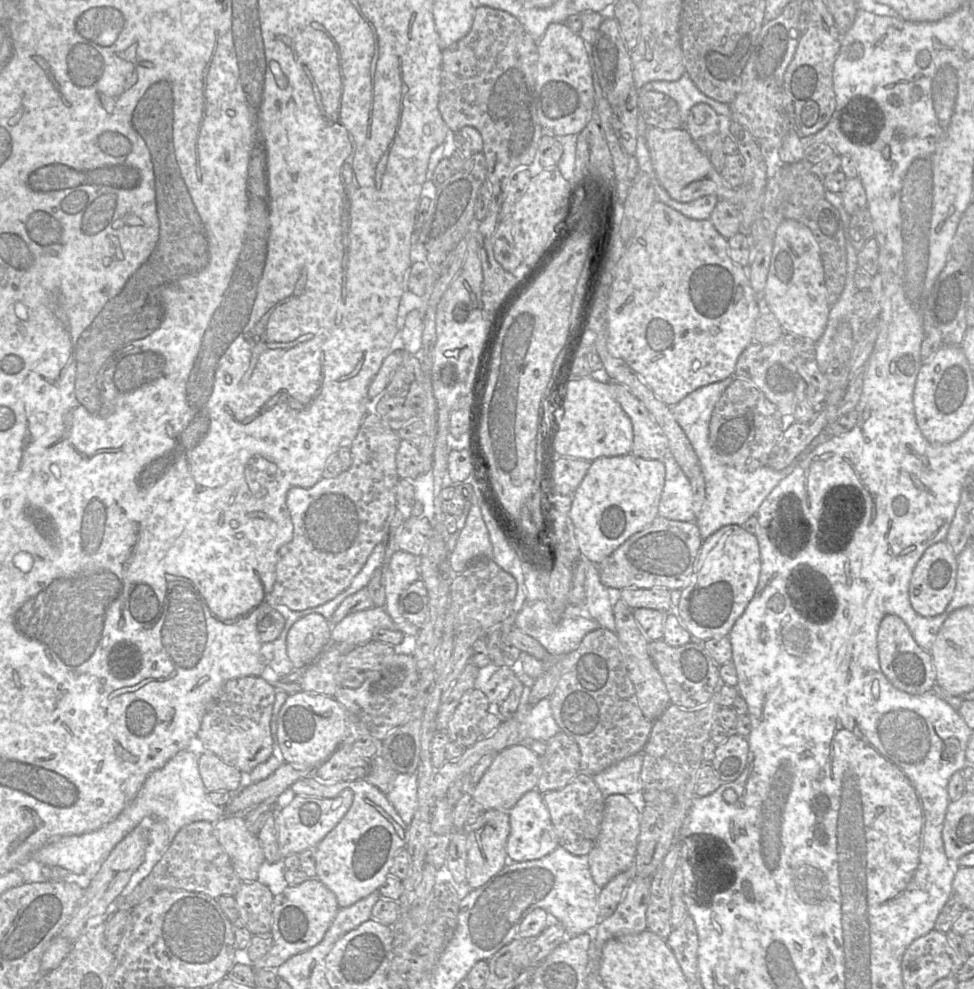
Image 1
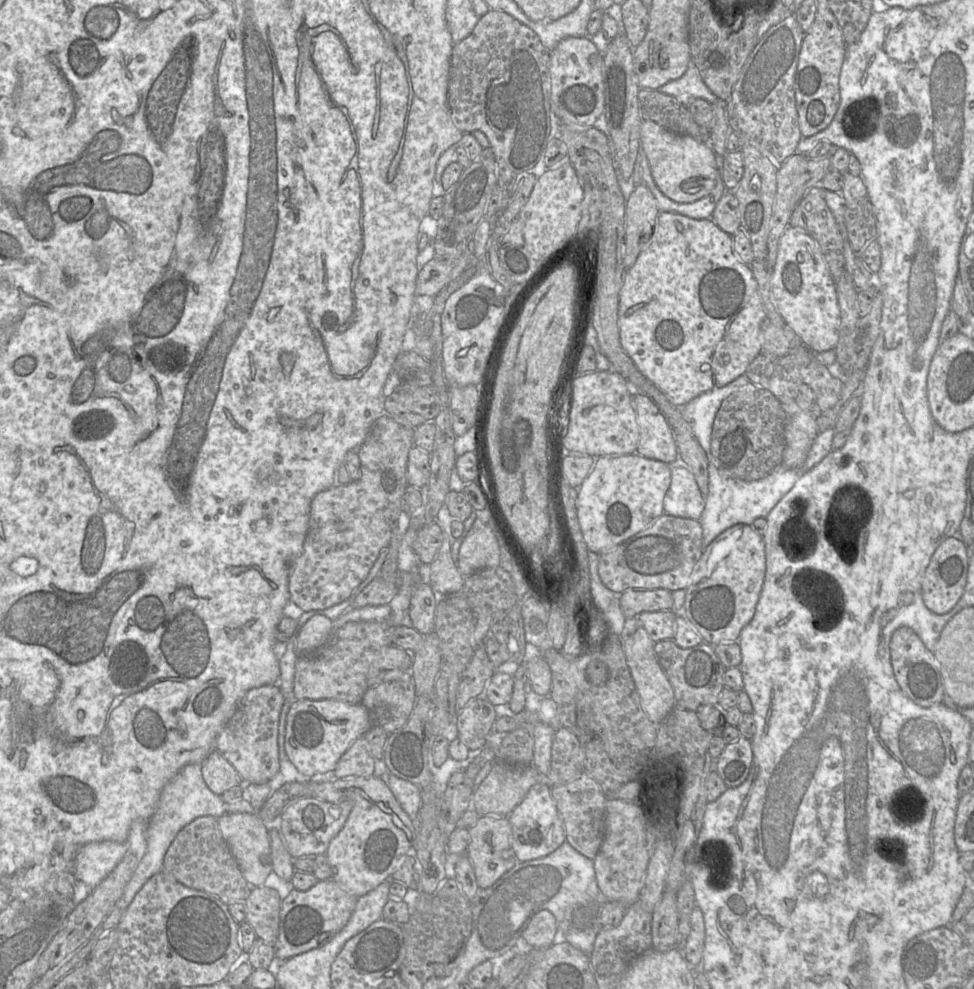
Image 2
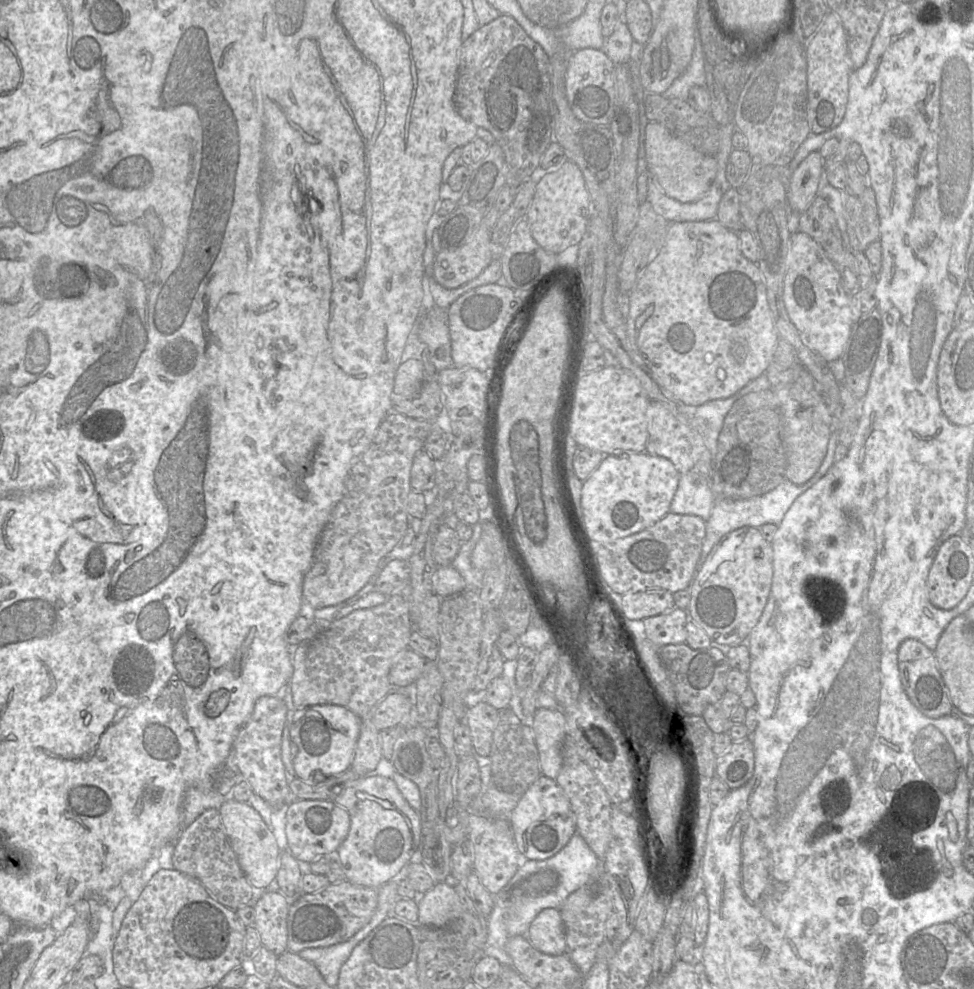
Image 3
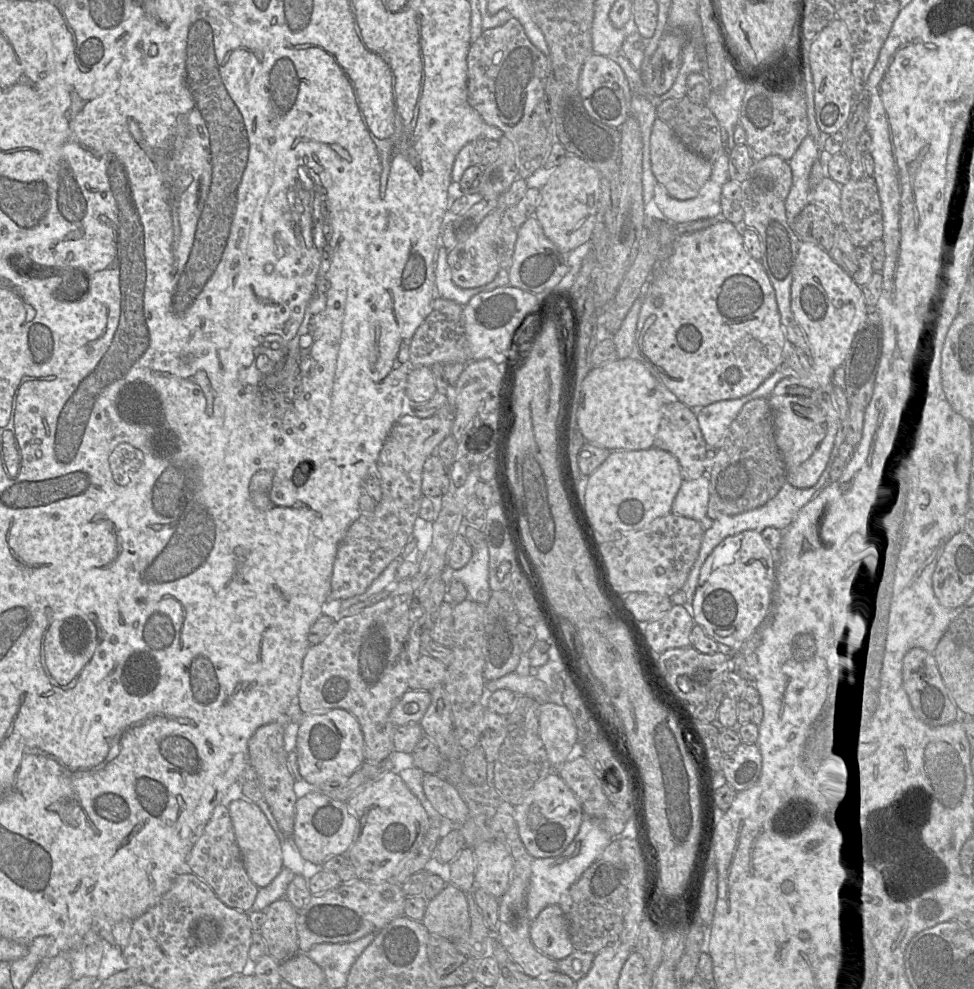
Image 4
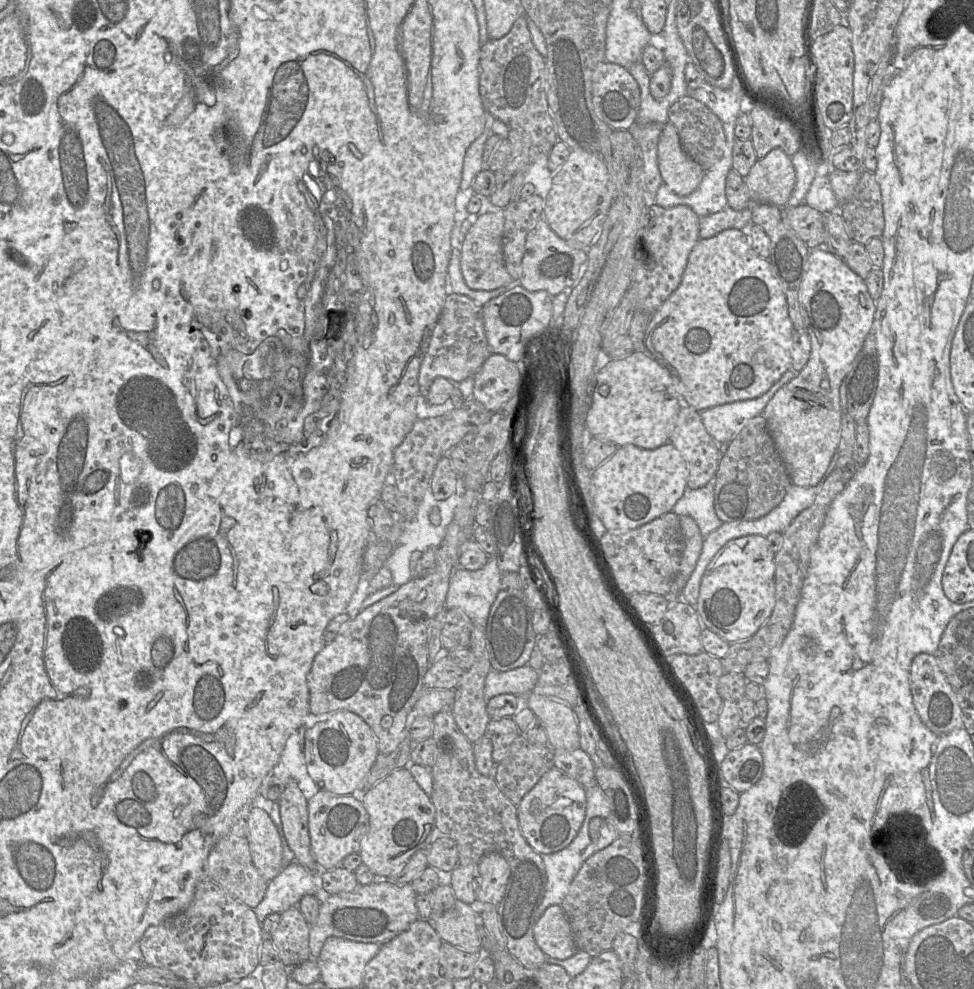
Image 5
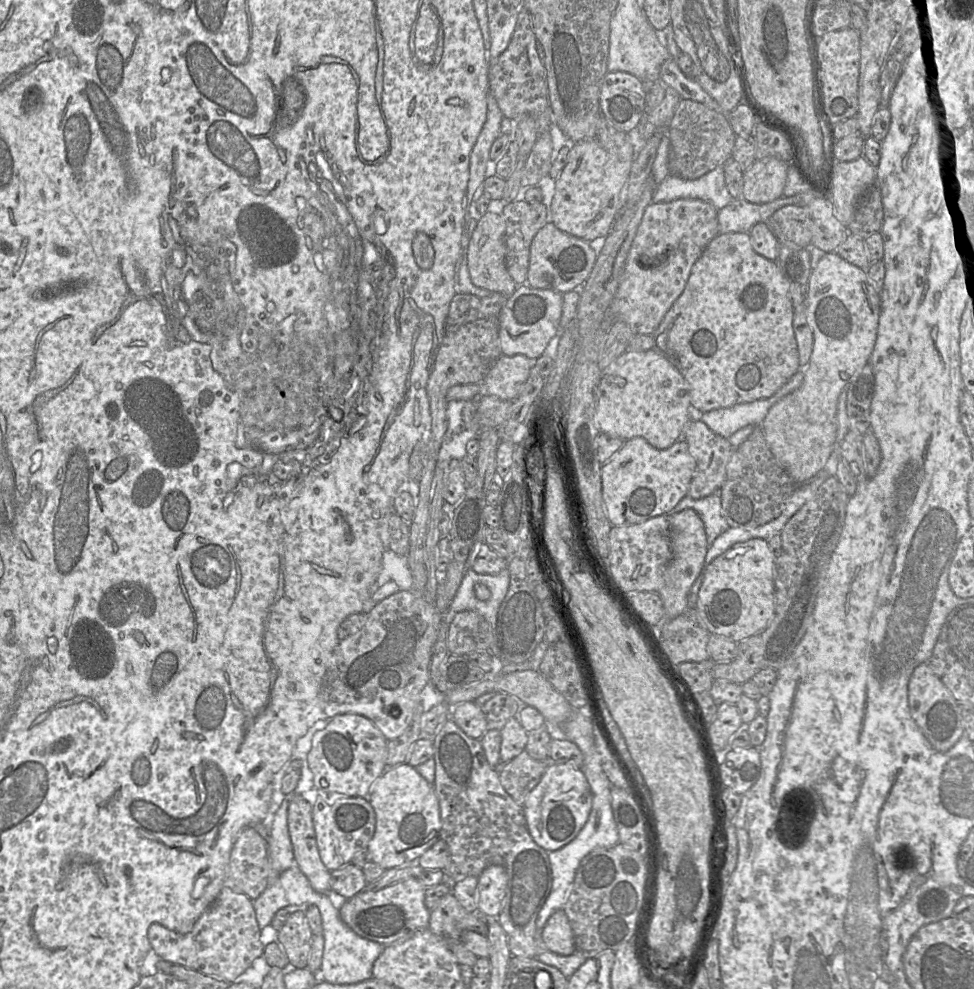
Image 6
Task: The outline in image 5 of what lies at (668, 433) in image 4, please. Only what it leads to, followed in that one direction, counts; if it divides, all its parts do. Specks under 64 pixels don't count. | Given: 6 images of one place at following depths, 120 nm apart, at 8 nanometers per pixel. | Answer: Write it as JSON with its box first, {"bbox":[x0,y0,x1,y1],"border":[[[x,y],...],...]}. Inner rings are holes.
{"bbox":[669,407,723,488],"border":[[[693,407],[680,408],[669,442],[686,461],[688,488],[703,487],[715,477],[723,453],[707,432],[699,411]]]}

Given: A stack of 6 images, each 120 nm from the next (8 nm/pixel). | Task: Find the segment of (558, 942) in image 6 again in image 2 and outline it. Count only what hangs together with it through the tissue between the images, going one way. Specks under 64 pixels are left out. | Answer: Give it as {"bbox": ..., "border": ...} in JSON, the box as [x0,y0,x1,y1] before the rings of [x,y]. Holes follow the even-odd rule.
{"bbox":[522,910,559,949],"border":[[[541,910],[530,920],[522,938],[529,947],[545,949],[559,938],[559,927],[554,915],[549,910]]]}

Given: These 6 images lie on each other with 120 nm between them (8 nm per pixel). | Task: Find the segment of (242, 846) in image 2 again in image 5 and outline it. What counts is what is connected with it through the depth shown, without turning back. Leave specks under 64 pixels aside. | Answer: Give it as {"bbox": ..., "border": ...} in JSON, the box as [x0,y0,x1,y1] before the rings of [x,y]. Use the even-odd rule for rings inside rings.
{"bbox":[247,808,284,882],"border":[[[261,808],[249,810],[247,839],[254,866],[266,882],[271,881],[284,868],[282,845],[275,824]]]}

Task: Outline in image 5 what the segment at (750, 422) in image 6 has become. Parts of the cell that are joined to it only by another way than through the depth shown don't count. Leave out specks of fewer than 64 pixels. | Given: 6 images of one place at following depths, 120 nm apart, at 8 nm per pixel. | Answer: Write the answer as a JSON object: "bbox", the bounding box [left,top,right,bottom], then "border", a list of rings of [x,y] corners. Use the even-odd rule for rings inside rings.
{"bbox":[699,368,799,453],"border":[[[793,368],[788,369],[782,377],[760,397],[699,410],[700,417],[707,432],[716,442],[723,443],[720,446],[722,453],[727,450],[729,443],[742,430],[746,423],[755,416],[762,415],[767,403],[774,394],[798,374],[799,371]]]}

